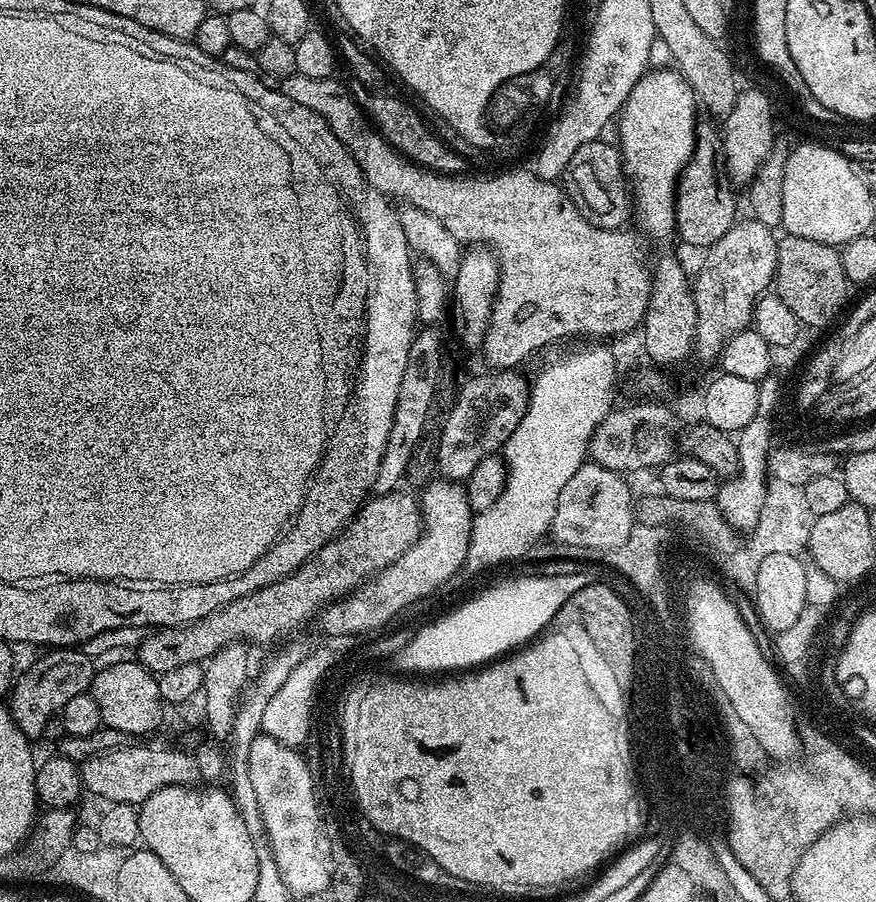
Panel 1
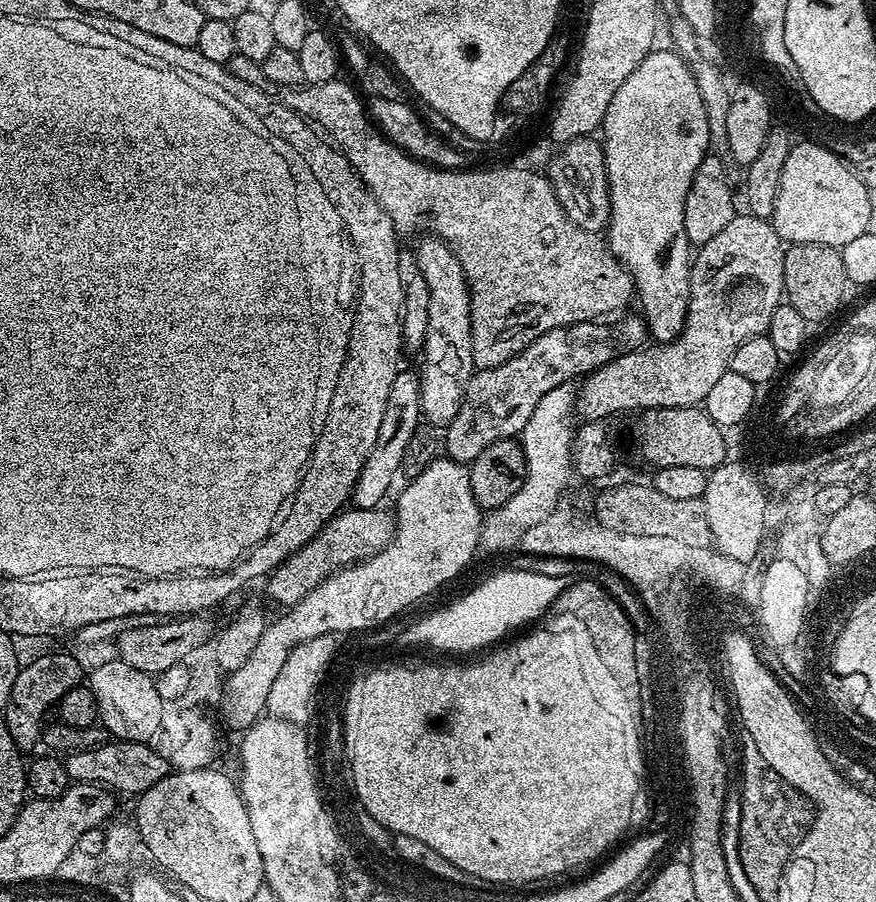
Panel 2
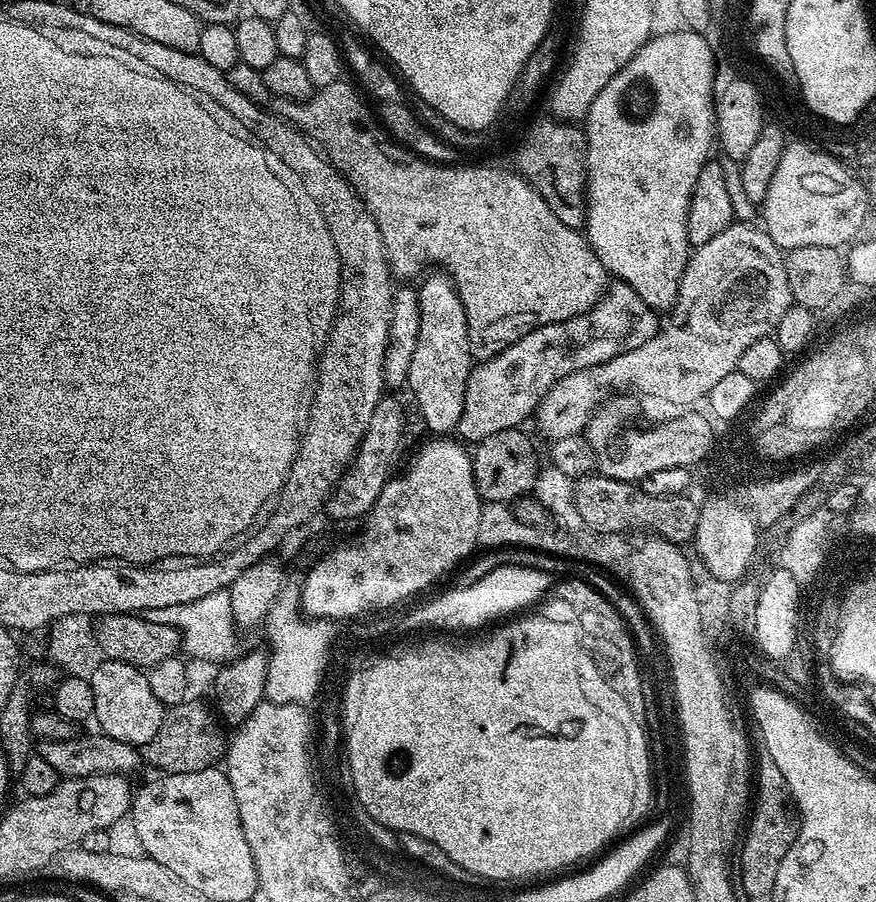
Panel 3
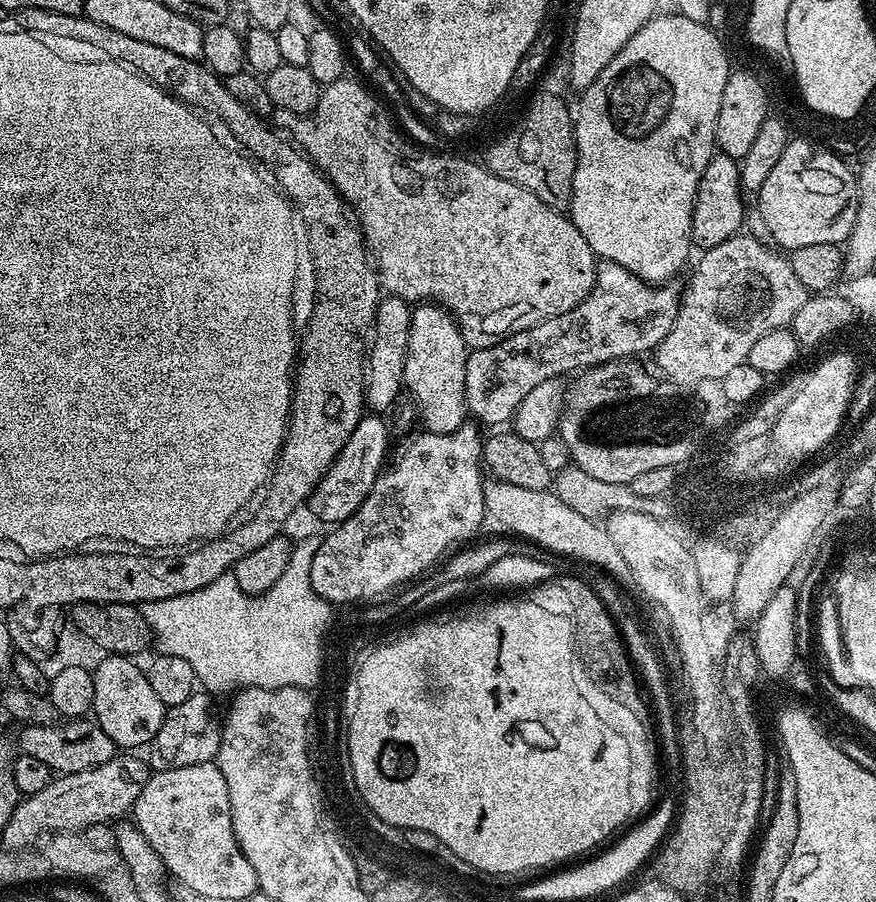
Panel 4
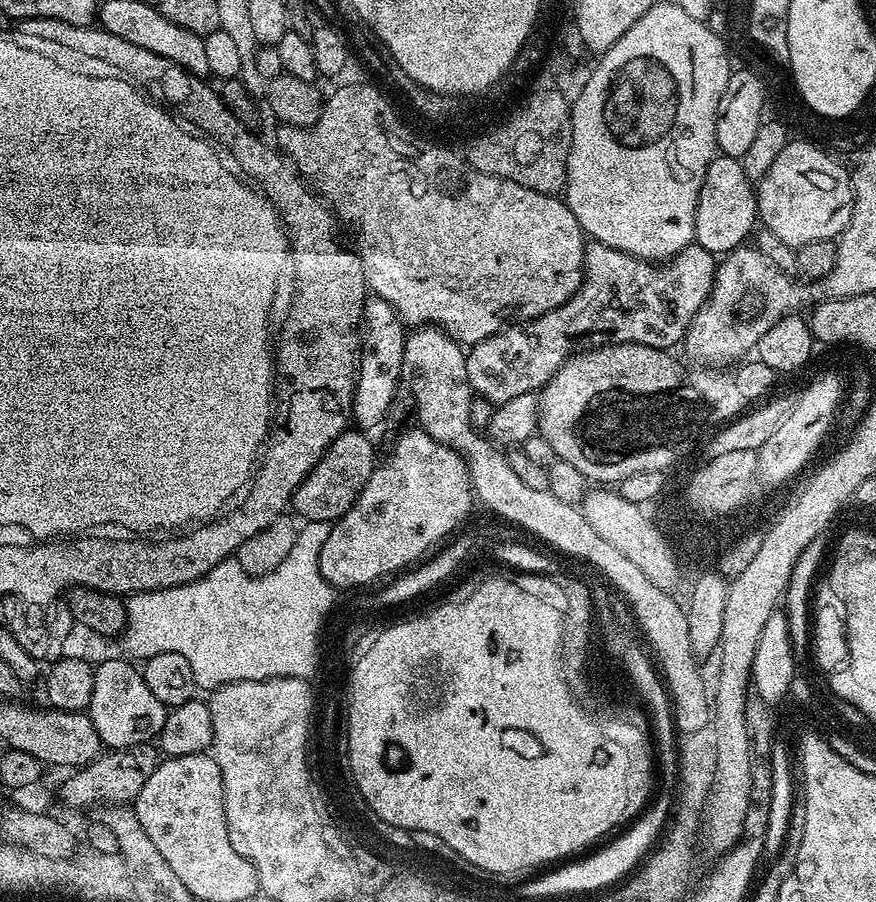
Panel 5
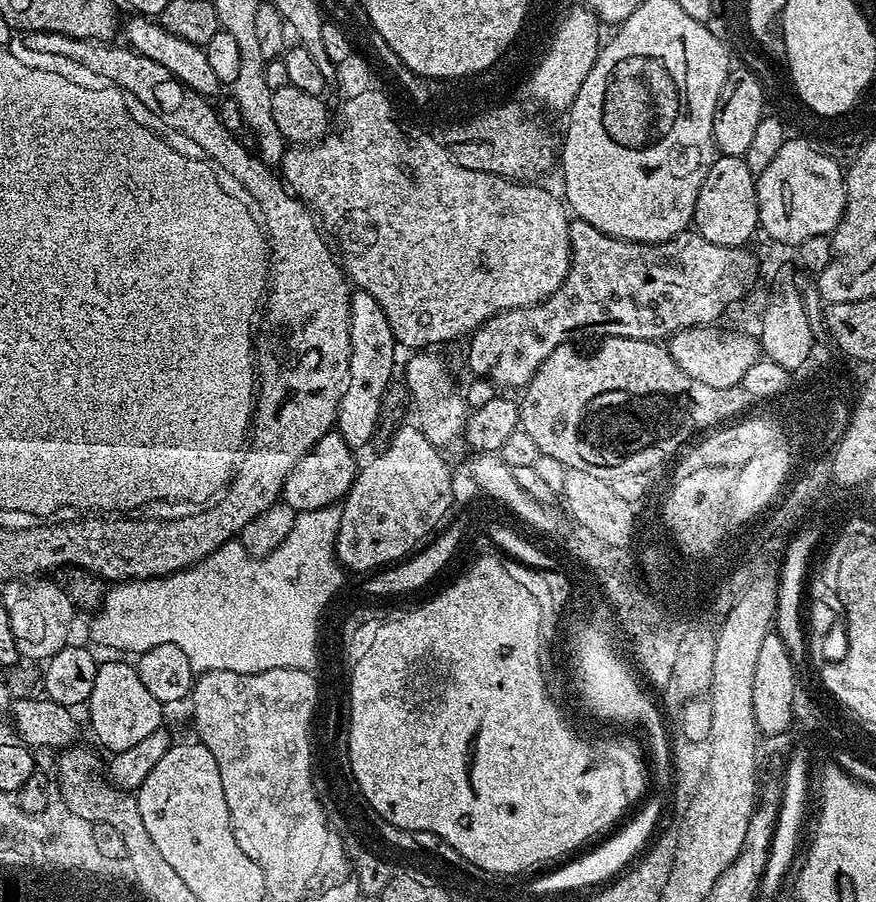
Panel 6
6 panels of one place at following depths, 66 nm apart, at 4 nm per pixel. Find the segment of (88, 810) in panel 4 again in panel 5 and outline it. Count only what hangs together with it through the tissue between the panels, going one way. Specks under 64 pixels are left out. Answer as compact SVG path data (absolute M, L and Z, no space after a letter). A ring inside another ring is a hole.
M151 743L136 744L133 748L113 748L97 756L92 763L73 771L62 786L62 798L72 808L95 809L114 804L131 805L146 786L158 763L158 752Z

